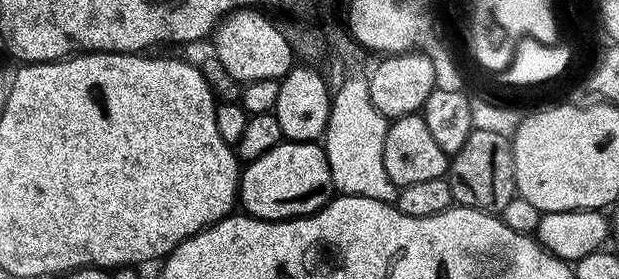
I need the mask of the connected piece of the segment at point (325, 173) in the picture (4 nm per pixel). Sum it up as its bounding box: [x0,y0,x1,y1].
[239,141,331,219]

